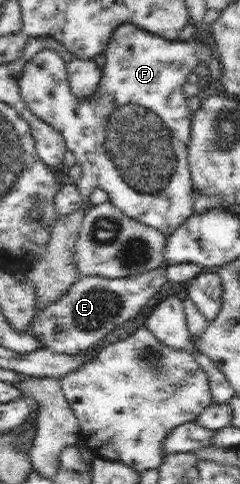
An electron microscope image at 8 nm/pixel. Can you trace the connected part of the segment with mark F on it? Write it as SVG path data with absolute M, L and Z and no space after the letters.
M123 23L115 29L109 40L107 49L104 51L106 64L102 67L102 78L100 79L98 88L93 95L84 97L83 99L77 99L76 95L73 95L72 89L68 84L68 73L66 72L65 60L59 53L53 50L43 49L35 53L34 56L31 56L31 59L21 70L21 77L18 81L20 95L24 99L24 105L39 117L39 119L42 119L45 123L51 124L51 127L54 127L64 138L67 149L73 152L73 155L77 159L77 164L81 166L83 170L81 179L75 182L83 200L85 200L85 197L91 195L95 187L101 187L101 189L107 192L109 202L121 210L121 212L125 213L125 216L131 217L131 219L139 221L149 227L158 229L166 236L170 236L181 224L185 224L191 215L194 215L196 193L190 177L188 161L188 145L191 137L190 127L192 115L189 109L184 108L181 104L181 91L187 76L192 71L195 71L195 67L202 61L206 62L207 65L207 61L214 55L213 45L209 39L208 42L206 40L199 41L196 38L186 42L169 41L164 37L145 31L133 23Z

